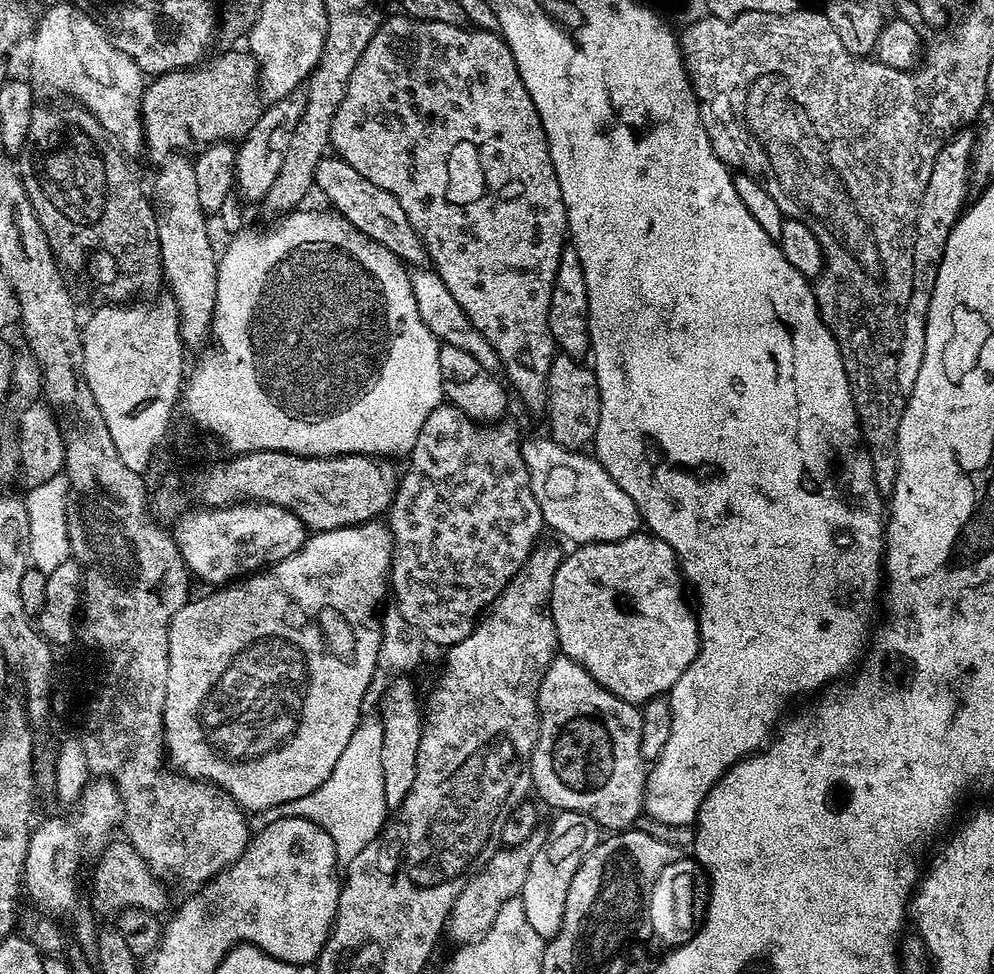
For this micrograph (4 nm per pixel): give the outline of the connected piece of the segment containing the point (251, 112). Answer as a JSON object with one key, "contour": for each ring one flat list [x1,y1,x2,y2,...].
{"contour":[[224,52,217,60,209,59,195,70,157,75,153,79,156,81,145,87,140,117,144,123,146,156,163,162,184,150,191,136,200,146,236,142,247,136,260,117,262,97,258,91,256,58,244,52]]}

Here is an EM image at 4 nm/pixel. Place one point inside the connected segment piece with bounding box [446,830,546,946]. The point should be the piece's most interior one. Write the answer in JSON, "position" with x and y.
{"position":[473,914]}

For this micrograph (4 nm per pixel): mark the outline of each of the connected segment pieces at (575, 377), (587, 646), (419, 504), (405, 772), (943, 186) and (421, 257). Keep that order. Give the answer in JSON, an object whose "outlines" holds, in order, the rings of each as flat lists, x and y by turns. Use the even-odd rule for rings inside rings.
{"outlines":[[[556,354,552,357,550,374,548,375,548,428,554,443,564,448,584,450,596,439,598,422,602,411,602,397,598,390,596,373,587,363,577,357]],[[633,534,622,538,621,540,609,540,602,544,585,544,577,547,577,552,572,552,569,556,565,555,560,561,558,570,552,579,552,595,550,597,550,615,554,626,556,627,556,639,558,648,561,653,566,654,565,657,569,661,580,665,610,694,616,695,625,702,643,705,646,700,653,700,656,696,663,696,671,693,672,687,678,682,678,678,682,678,684,673,680,668,686,669,692,667,694,658,700,653,700,626,698,623,697,613,694,611,693,605,684,601,685,581,682,579,680,570,680,561,676,559,674,550,670,550,670,546,666,546,666,542,662,542,657,536,651,534]],[[437,403,436,409,431,412,430,418,420,421,418,434,412,441,412,451,407,457,408,469,402,472,396,485,395,495,390,500,390,511,386,516,386,523,392,529,392,570,390,573,390,592,396,595,394,608,401,612,406,621,416,627,429,645,444,644,451,646,462,642,472,629,482,613,496,601,506,585,518,574,518,570,526,562,526,558,537,547,536,539,540,536,540,528,545,527,544,515,540,513,538,502,531,492,530,478,527,476,527,467,523,462,521,452,522,435,512,424,505,422,480,423,464,415,460,409,451,403]],[[408,678,395,680,383,694,379,714,384,730,382,770,384,776,385,804,389,811,399,811,406,794,417,777,417,751,420,748,424,729,422,706,416,700,416,688],[421,712,421,716,420,716]],[[968,130,953,132,942,146,934,162,934,170,930,170,930,182,926,182,926,194,922,194,922,202,916,210,916,237,912,243,914,282,910,302,904,308,904,337,898,354,898,390,902,390,905,398,914,390,914,382,918,382,918,370,922,370,922,360,926,354,928,311,932,291,938,278,938,266,944,257,946,242,950,238,952,228,966,208,964,199,968,196,968,180,970,181,976,136,964,131]],[[335,154,325,155,316,167,314,184,345,222,357,228,375,244,381,244,397,260,408,266,424,266,429,263,424,241,414,226,410,226,410,218,406,218,406,212,402,206,398,206,398,198,382,190,382,186,374,186,374,182,362,178,362,174,358,174,358,170,354,170,354,166,347,164,341,157]]]}

